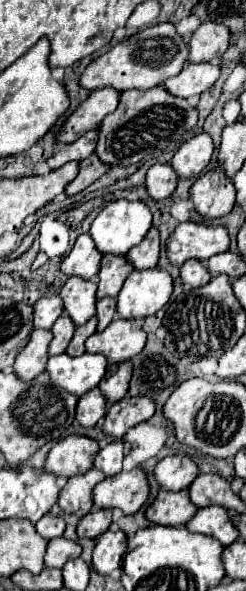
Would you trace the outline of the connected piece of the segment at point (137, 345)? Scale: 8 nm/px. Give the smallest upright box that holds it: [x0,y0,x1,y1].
[85,317,145,363]

